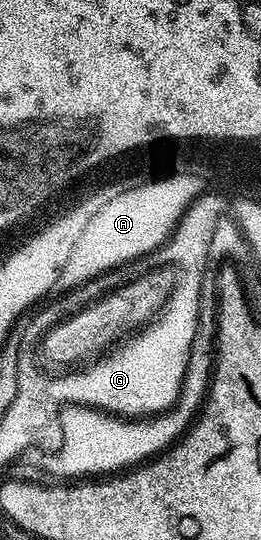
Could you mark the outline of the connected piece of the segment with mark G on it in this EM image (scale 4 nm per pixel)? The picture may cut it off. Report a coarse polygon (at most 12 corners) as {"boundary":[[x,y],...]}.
{"boundary":[[175,291],[157,328],[114,347],[83,406],[154,416],[175,398],[195,293]]}

